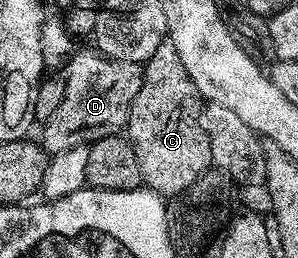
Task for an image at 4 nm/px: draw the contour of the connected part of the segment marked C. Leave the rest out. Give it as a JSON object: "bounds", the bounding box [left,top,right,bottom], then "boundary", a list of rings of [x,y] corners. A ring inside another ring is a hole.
{"bounds":[126,41,213,197],"boundary":[[[171,41],[158,45],[147,63],[143,64],[143,69],[144,80],[138,89],[138,97],[134,97],[130,105],[126,138],[132,144],[134,157],[138,157],[143,186],[161,197],[179,197],[213,166],[210,137],[206,137],[200,124],[202,100],[194,81],[190,81],[190,73],[186,73],[186,65],[182,65],[182,57],[178,57],[178,49],[174,49]]]}

